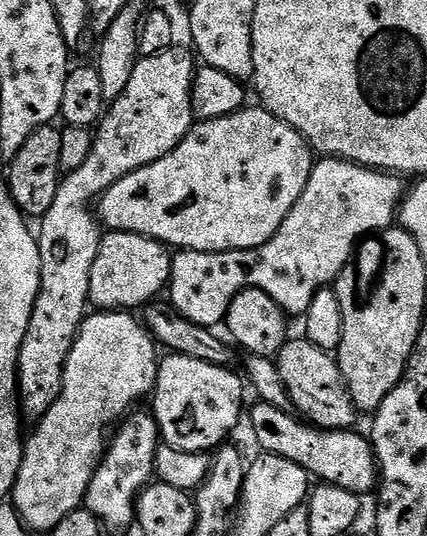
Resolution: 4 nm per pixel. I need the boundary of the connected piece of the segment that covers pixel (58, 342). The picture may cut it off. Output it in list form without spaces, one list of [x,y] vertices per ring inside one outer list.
[[[180,45],[168,47],[163,53],[155,53],[154,55],[146,55],[138,58],[135,65],[135,73],[131,73],[131,82],[127,84],[127,89],[121,96],[112,100],[111,106],[106,110],[99,126],[96,128],[93,137],[93,148],[91,153],[87,153],[87,161],[83,161],[83,165],[79,165],[79,169],[68,172],[62,178],[59,189],[55,193],[55,205],[51,205],[51,209],[40,220],[41,231],[39,230],[39,242],[41,245],[41,284],[39,285],[39,293],[35,301],[35,309],[31,313],[31,325],[27,325],[27,337],[23,337],[23,345],[19,353],[19,361],[17,362],[17,385],[19,388],[19,406],[26,416],[29,415],[33,421],[40,421],[47,413],[47,409],[57,400],[63,385],[63,369],[67,365],[67,357],[71,353],[73,343],[77,339],[77,334],[81,328],[82,323],[87,318],[87,310],[90,306],[89,301],[89,286],[91,285],[91,265],[95,265],[95,257],[99,253],[99,245],[101,244],[101,237],[103,234],[102,224],[99,222],[98,216],[89,212],[89,206],[96,204],[100,200],[101,195],[111,185],[115,185],[115,181],[119,181],[123,177],[127,177],[131,173],[135,173],[139,169],[143,169],[147,165],[151,165],[155,161],[159,161],[167,153],[171,153],[183,141],[183,137],[195,125],[195,116],[193,113],[192,105],[192,89],[193,89],[193,75],[197,72],[198,64],[195,62],[195,55],[192,50],[186,49],[184,51]]]

